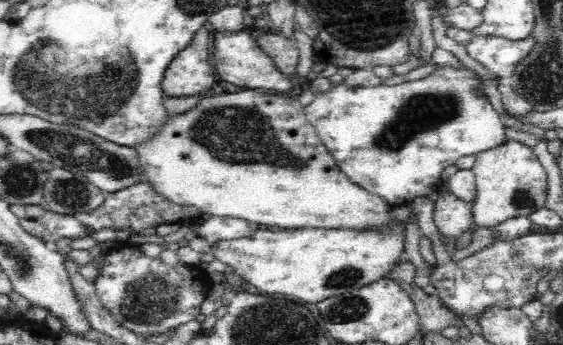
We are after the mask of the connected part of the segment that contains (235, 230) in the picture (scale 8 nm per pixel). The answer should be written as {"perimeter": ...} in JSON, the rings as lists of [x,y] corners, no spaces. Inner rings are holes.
{"perimeter":[[[212,216],[208,220],[196,222],[195,228],[202,238],[205,238],[211,245],[214,245],[219,241],[248,238],[260,226],[257,223],[242,219]]]}

